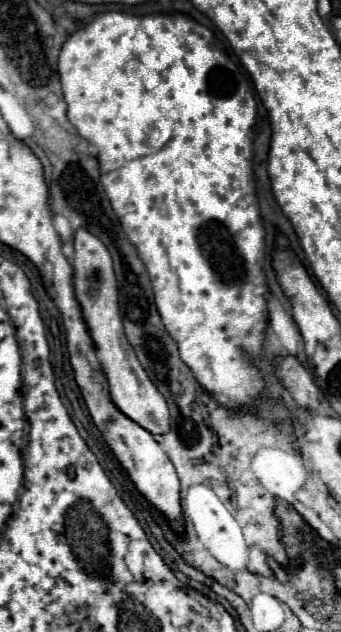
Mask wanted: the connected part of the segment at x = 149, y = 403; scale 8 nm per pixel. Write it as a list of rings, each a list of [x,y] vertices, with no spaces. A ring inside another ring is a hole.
[[[78,229],[74,235],[74,297],[82,309],[84,323],[90,331],[90,339],[94,343],[94,353],[100,363],[100,371],[108,381],[108,391],[112,403],[122,411],[128,419],[138,423],[142,429],[150,431],[152,435],[164,435],[170,429],[170,413],[164,395],[156,389],[156,385],[146,375],[144,367],[136,359],[132,345],[128,343],[122,317],[118,309],[118,287],[112,269],[112,259],[108,261],[110,253],[104,243],[88,233],[86,229]]]

